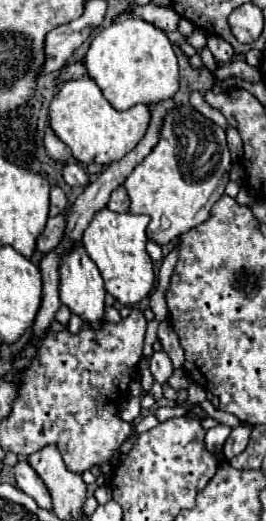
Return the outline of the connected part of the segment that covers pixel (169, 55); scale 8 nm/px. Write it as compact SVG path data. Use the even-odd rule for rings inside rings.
M119 18L101 30L93 38L85 60L89 76L117 110L129 110L135 104L157 104L173 98L179 88L179 66L171 40L161 28L141 18Z

